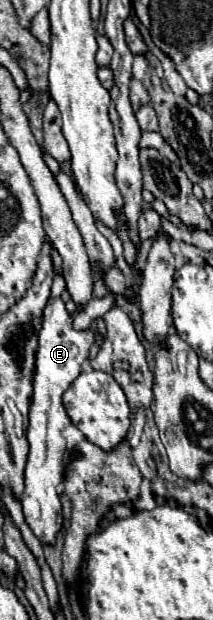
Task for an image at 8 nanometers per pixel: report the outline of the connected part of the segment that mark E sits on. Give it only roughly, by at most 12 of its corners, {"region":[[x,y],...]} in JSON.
{"region":[[50,299],[36,353],[22,503],[42,545],[62,529],[56,485],[72,425],[64,391],[92,331]]}

